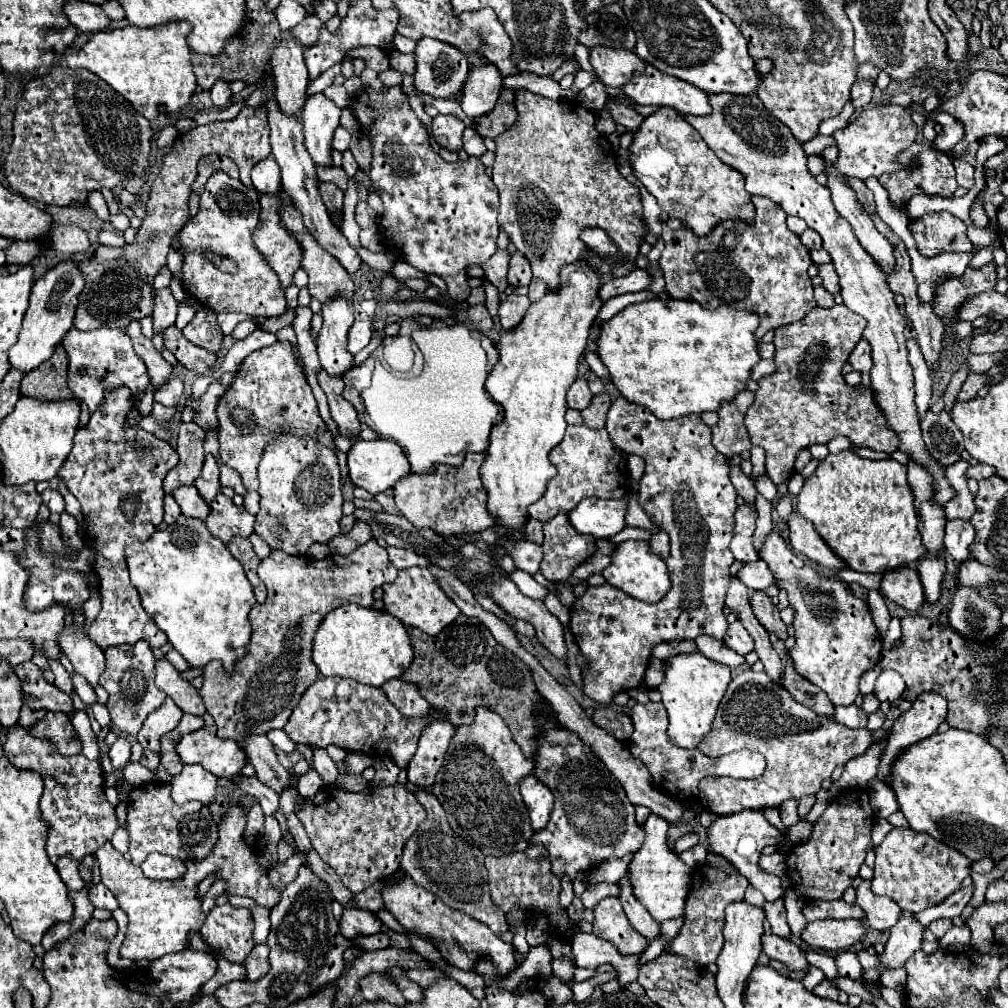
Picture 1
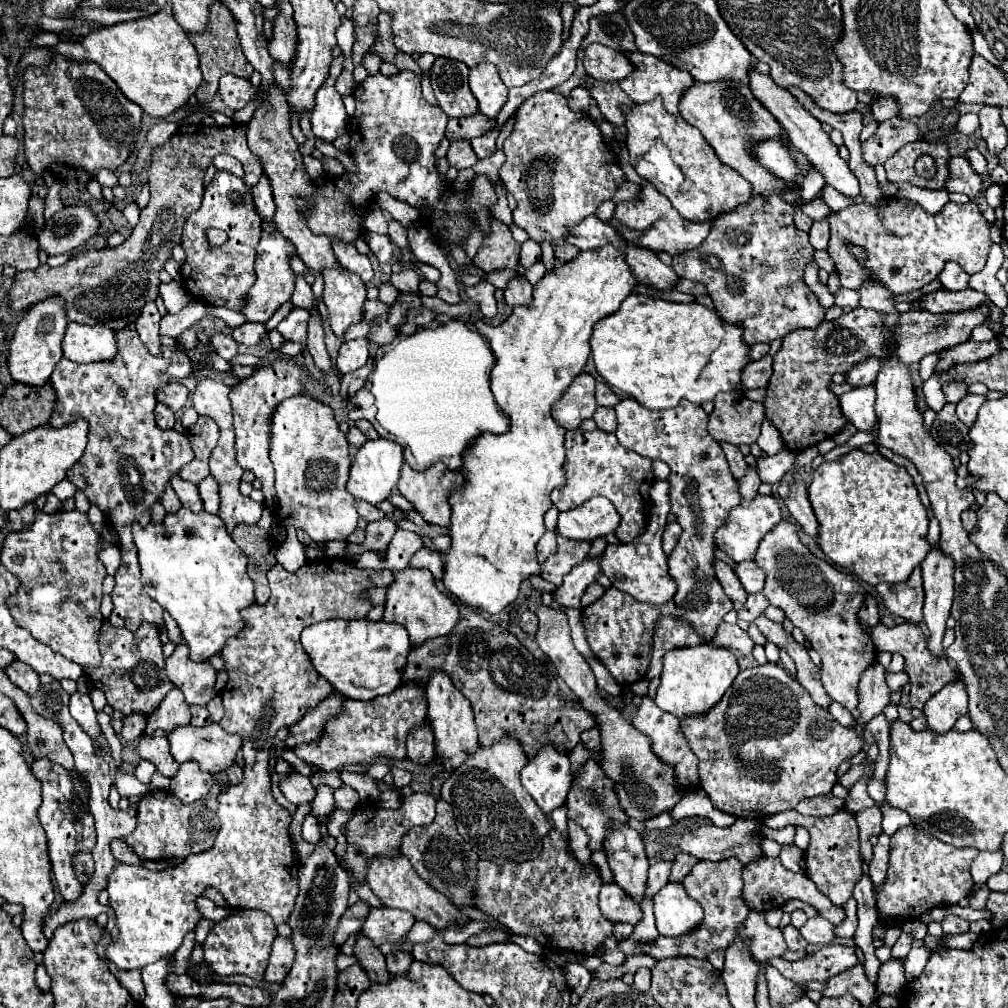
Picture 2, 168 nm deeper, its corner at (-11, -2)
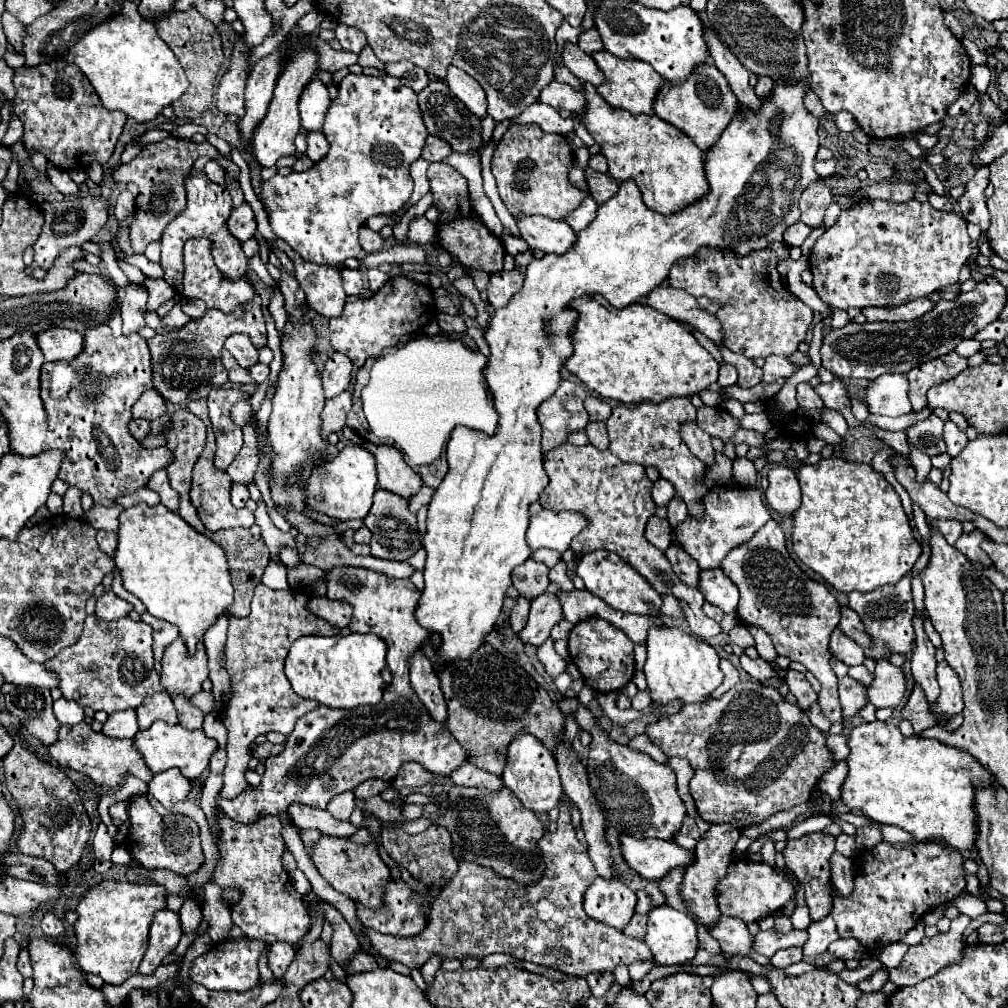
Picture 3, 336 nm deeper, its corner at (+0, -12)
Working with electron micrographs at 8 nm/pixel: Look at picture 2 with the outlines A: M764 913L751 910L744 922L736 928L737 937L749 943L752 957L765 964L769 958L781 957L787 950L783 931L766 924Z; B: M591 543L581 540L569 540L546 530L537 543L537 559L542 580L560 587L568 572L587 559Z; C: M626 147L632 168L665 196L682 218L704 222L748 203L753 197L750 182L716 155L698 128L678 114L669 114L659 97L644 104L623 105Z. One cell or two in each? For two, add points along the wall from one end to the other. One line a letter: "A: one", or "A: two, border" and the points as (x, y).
A: one
B: two, border (557, 535), (555, 551), (539, 563)
C: one

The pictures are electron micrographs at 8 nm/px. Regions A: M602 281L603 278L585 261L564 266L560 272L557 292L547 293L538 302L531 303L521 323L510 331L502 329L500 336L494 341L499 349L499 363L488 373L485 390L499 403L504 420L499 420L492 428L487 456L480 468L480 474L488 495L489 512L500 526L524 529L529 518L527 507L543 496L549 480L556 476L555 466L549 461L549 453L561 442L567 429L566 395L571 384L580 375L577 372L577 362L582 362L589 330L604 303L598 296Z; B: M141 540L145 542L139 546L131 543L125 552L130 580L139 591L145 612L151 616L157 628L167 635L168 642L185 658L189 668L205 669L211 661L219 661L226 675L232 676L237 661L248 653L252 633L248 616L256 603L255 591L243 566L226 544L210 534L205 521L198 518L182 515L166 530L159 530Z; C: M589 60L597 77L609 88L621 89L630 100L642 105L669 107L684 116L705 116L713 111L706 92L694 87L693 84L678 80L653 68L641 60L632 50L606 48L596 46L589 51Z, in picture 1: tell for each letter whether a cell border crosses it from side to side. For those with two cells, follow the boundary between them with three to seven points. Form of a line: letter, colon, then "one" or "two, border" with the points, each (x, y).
A: one
B: one
C: two, border (647, 64), (641, 72), (636, 71), (623, 88)

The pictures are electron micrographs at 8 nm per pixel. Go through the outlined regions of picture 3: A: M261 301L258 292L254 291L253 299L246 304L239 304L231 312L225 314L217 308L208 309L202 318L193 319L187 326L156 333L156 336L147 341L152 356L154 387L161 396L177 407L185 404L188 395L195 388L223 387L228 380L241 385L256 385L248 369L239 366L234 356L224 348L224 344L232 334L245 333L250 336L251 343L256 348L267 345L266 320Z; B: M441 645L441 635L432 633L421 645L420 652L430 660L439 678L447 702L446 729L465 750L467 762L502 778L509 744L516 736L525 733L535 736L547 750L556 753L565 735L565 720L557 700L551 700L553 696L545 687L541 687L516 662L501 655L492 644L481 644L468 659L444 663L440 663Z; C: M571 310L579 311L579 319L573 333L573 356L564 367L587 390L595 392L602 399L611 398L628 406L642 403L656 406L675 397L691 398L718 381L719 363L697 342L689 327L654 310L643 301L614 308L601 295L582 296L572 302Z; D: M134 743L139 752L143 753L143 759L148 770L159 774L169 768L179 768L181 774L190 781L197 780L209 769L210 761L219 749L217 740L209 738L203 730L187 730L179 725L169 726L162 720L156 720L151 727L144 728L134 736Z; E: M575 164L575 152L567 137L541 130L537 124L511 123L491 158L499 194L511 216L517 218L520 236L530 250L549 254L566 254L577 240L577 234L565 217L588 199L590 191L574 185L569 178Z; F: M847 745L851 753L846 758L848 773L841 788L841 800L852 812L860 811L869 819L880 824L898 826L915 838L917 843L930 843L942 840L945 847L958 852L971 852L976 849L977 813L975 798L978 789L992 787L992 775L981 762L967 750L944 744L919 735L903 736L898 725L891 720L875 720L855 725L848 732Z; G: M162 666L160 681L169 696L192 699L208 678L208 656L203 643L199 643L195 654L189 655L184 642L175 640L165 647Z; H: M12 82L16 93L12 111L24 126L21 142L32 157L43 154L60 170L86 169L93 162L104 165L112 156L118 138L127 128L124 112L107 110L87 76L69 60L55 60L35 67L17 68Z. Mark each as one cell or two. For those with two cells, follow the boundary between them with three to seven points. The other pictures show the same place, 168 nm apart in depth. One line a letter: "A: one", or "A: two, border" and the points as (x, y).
A: two, border (223, 346), (220, 350), (219, 362), (228, 379)
B: one
C: one
D: one
E: two, border (516, 217), (520, 214), (538, 214), (564, 221)
F: one
G: one
H: one

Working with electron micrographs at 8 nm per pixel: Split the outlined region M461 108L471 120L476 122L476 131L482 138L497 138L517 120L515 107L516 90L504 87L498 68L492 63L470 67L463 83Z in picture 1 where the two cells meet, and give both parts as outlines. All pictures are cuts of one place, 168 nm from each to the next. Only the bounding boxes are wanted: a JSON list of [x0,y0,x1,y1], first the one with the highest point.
[[461,64,502,122],[476,87,518,138]]

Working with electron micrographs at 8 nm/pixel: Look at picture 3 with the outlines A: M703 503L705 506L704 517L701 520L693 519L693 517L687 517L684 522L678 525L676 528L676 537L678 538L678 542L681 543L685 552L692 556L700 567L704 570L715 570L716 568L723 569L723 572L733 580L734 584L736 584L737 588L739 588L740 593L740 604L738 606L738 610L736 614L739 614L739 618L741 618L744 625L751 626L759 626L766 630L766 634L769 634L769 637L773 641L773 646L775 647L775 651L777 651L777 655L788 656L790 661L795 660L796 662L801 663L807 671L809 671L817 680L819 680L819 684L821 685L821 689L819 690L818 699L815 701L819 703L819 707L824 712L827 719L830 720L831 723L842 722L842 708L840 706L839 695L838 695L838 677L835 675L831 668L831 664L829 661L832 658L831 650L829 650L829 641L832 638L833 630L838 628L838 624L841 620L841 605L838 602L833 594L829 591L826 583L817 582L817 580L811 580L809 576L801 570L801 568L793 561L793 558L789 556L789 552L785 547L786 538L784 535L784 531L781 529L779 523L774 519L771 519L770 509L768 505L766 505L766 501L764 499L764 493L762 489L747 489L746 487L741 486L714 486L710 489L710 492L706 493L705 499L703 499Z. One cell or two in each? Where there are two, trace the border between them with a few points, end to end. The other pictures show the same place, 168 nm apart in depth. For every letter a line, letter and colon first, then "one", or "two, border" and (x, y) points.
A: two, border (771, 520), (769, 519), (747, 541), (732, 549), (720, 562), (720, 567)

